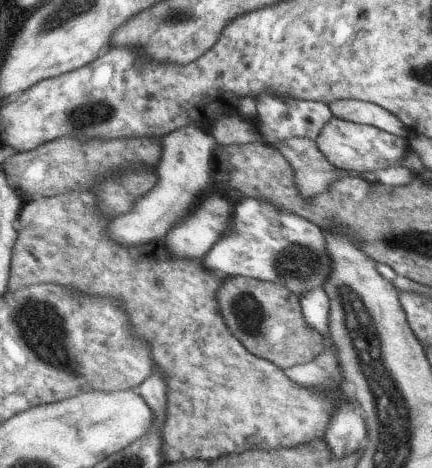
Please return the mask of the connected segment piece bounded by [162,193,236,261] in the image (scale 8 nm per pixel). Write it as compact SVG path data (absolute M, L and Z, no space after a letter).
M222 193L204 194L204 200L200 202L200 206L194 208L194 212L186 220L182 220L182 223L176 224L170 229L166 240L162 243L162 248L172 259L185 261L202 259L212 248L212 245L222 238L227 222L234 216L235 208L236 202Z

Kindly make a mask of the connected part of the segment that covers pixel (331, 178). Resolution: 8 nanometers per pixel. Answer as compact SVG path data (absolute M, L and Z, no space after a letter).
M294 138L278 144L277 149L285 155L293 168L293 181L300 197L310 201L324 195L331 185L356 172L333 165L318 148L317 141L309 138Z

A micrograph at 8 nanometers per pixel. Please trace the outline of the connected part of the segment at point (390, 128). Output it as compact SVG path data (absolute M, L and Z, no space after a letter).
M336 99L328 104L334 117L363 125L372 125L399 137L408 138L410 131L403 122L379 104L360 99Z

